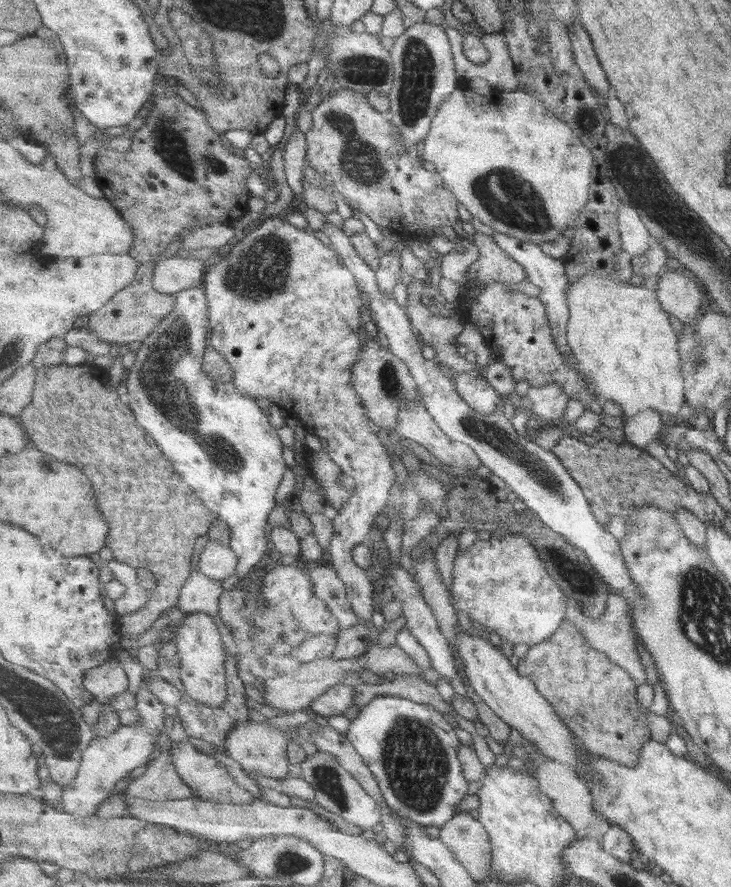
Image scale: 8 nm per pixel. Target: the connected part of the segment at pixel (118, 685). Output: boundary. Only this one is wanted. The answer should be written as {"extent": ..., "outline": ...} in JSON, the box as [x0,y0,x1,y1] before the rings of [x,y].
{"extent":[85,655,130,706],"outline":[[[114,655],[105,665],[86,671],[85,685],[93,696],[106,706],[114,697],[130,688],[130,680],[121,662]]]}

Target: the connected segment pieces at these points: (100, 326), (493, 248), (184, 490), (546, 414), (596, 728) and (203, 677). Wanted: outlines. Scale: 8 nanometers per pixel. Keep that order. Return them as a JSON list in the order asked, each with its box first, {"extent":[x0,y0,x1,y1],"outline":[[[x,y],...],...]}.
[{"extent":[89,263,178,344],"outline":[[[142,263],[138,276],[129,287],[118,292],[116,297],[102,310],[93,312],[89,318],[89,329],[100,340],[109,344],[118,342],[129,344],[130,342],[144,342],[166,319],[178,304],[178,295],[166,294],[158,291],[154,286],[155,270]]]},{"extent":[465,234,529,282],"outline":[[[477,234],[472,238],[479,248],[479,259],[470,265],[465,275],[466,280],[480,282],[524,282],[529,278],[526,268],[518,262],[505,248],[498,244],[491,234]]]},{"extent":[20,362,221,638],"outline":[[[86,362],[81,366],[62,363],[61,366],[44,366],[38,370],[34,401],[24,409],[20,418],[34,448],[80,466],[94,480],[102,512],[106,512],[112,526],[108,547],[114,552],[115,559],[136,569],[148,569],[159,580],[157,592],[152,593],[147,608],[121,618],[124,636],[128,634],[139,638],[152,629],[152,624],[164,611],[179,605],[182,590],[191,576],[196,540],[210,532],[212,524],[221,519],[220,513],[208,508],[204,500],[198,498],[196,492],[182,480],[173,461],[164,456],[163,448],[146,432],[128,401],[124,402],[116,387],[110,384],[108,372],[92,363]]]},{"extent":[526,383,573,424],"outline":[[[550,383],[543,387],[531,386],[526,396],[533,402],[533,413],[538,424],[564,424],[566,408],[573,398],[560,383]]]},{"extent":[518,619,652,766],"outline":[[[566,619],[552,640],[532,647],[520,660],[518,669],[522,676],[534,680],[541,694],[557,710],[558,716],[566,720],[581,742],[581,748],[626,766],[640,765],[642,749],[646,741],[652,740],[652,732],[646,710],[638,702],[638,685],[630,672],[614,664],[608,654],[600,654],[598,649],[588,644],[584,634],[572,622]]]},{"extent":[175,613,230,707],"outline":[[[195,613],[186,615],[180,626],[175,631],[175,642],[182,660],[181,678],[184,691],[187,694],[212,707],[222,707],[230,694],[228,678],[230,656],[226,651],[226,644],[222,640],[219,625],[214,616],[207,613]]]}]

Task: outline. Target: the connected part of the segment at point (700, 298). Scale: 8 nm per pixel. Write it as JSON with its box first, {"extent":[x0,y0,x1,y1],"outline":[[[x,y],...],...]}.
{"extent":[653,266,709,326],"outline":[[[670,266],[662,272],[660,280],[655,281],[653,285],[657,288],[658,296],[666,312],[676,316],[684,326],[690,326],[696,315],[709,304],[707,296],[702,294],[696,282],[690,279],[690,274],[686,274],[680,267]]]}

